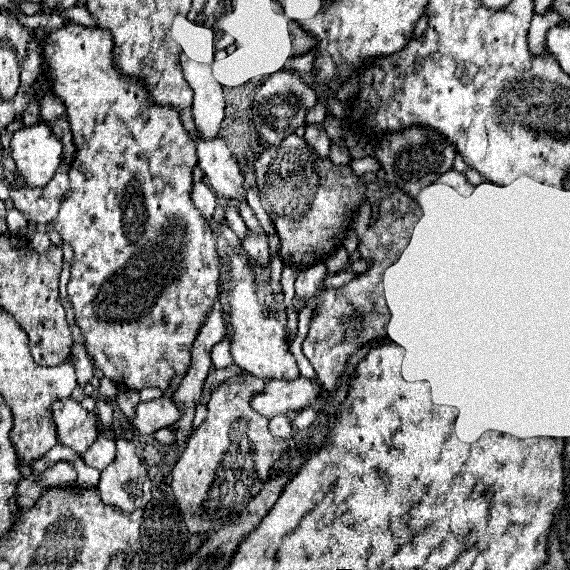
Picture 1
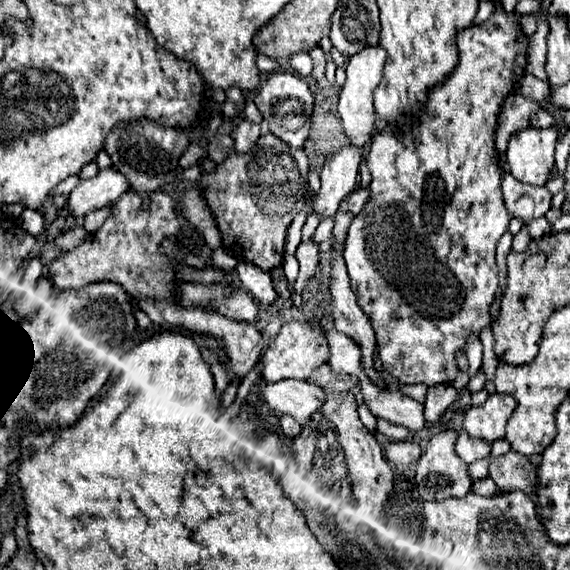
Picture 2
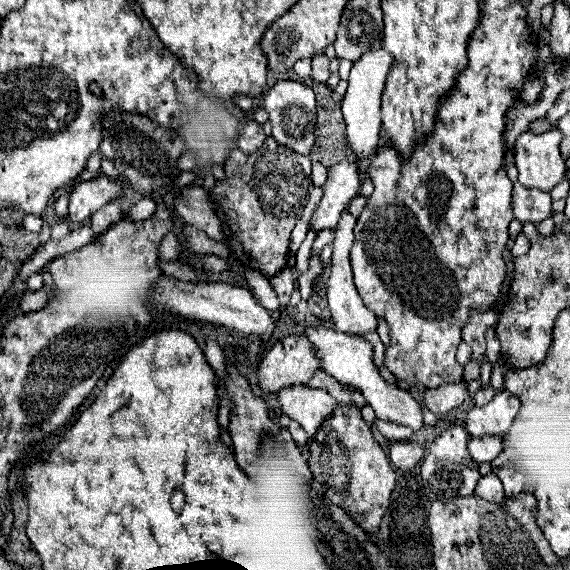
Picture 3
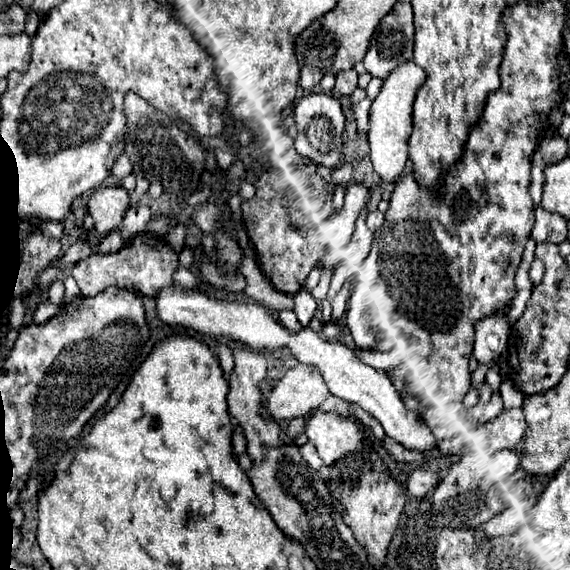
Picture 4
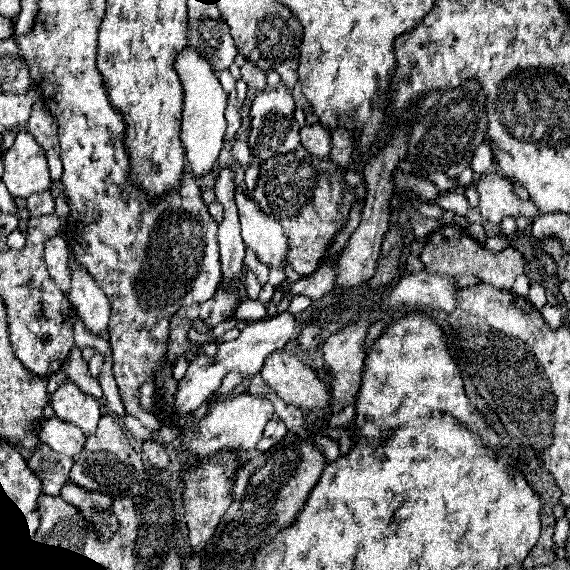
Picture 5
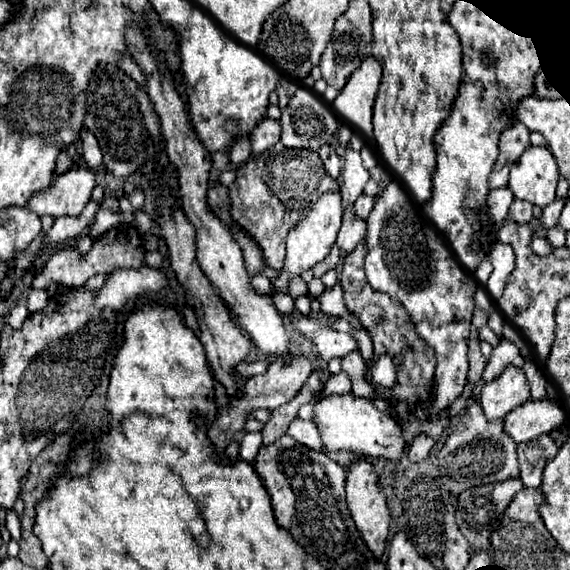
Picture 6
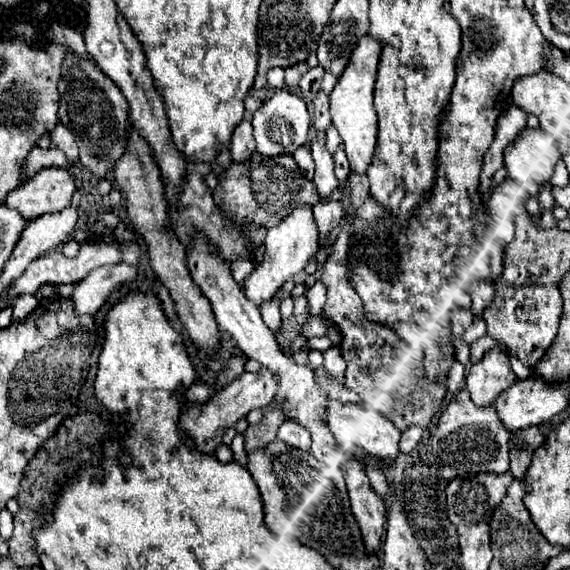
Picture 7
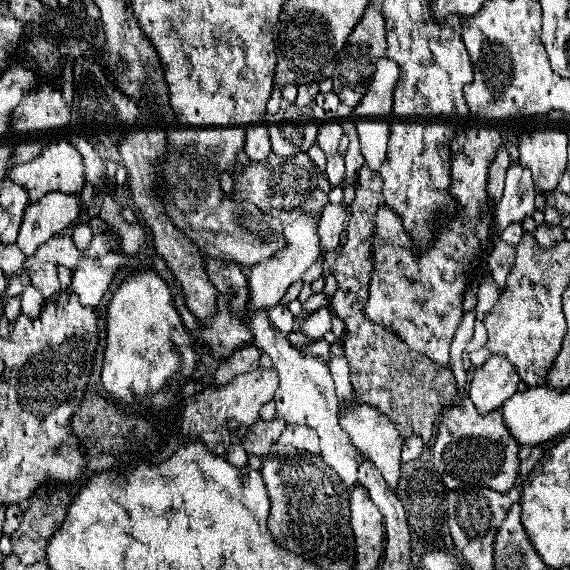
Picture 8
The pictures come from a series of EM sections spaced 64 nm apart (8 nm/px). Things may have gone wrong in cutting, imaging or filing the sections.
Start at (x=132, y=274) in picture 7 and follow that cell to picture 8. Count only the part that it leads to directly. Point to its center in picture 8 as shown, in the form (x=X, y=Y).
(x=90, y=279)

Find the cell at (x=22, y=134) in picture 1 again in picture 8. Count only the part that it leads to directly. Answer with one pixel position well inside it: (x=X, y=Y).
(x=545, y=146)

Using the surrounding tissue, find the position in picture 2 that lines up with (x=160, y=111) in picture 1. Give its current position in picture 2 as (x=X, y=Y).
(x=405, y=108)

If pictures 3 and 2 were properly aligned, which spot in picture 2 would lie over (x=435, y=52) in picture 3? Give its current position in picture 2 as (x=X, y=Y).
(x=431, y=49)

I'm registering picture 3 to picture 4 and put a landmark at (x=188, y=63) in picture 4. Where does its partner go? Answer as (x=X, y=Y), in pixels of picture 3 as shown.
(x=151, y=51)

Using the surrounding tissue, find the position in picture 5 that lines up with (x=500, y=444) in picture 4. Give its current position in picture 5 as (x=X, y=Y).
(x=75, y=422)

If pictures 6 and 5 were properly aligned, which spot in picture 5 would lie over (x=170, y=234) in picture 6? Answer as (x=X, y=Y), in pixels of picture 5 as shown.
(x=404, y=238)

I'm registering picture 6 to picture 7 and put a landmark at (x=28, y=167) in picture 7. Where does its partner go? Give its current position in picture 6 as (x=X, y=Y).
(x=46, y=165)

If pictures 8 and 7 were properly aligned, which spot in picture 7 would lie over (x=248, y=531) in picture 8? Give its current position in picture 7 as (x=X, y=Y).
(x=242, y=532)

